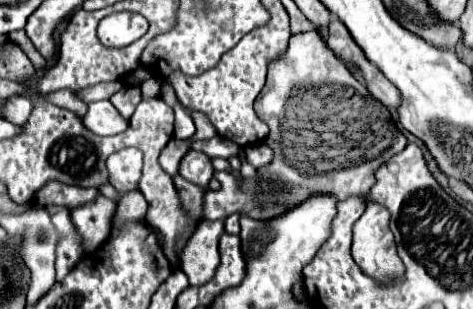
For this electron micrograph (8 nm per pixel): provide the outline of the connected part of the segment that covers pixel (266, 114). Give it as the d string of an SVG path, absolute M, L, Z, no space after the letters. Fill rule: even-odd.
M301 32L289 38L285 56L269 64L267 82L255 100L255 112L269 126L265 142L273 150L273 162L257 168L255 178L237 178L231 172L217 172L215 178L221 188L205 194L203 210L207 220L227 218L237 212L267 222L325 190L343 190L343 198L367 196L367 190L375 182L375 170L407 146L407 138L395 128L389 110L379 100L371 98L367 88L339 62L317 32Z

